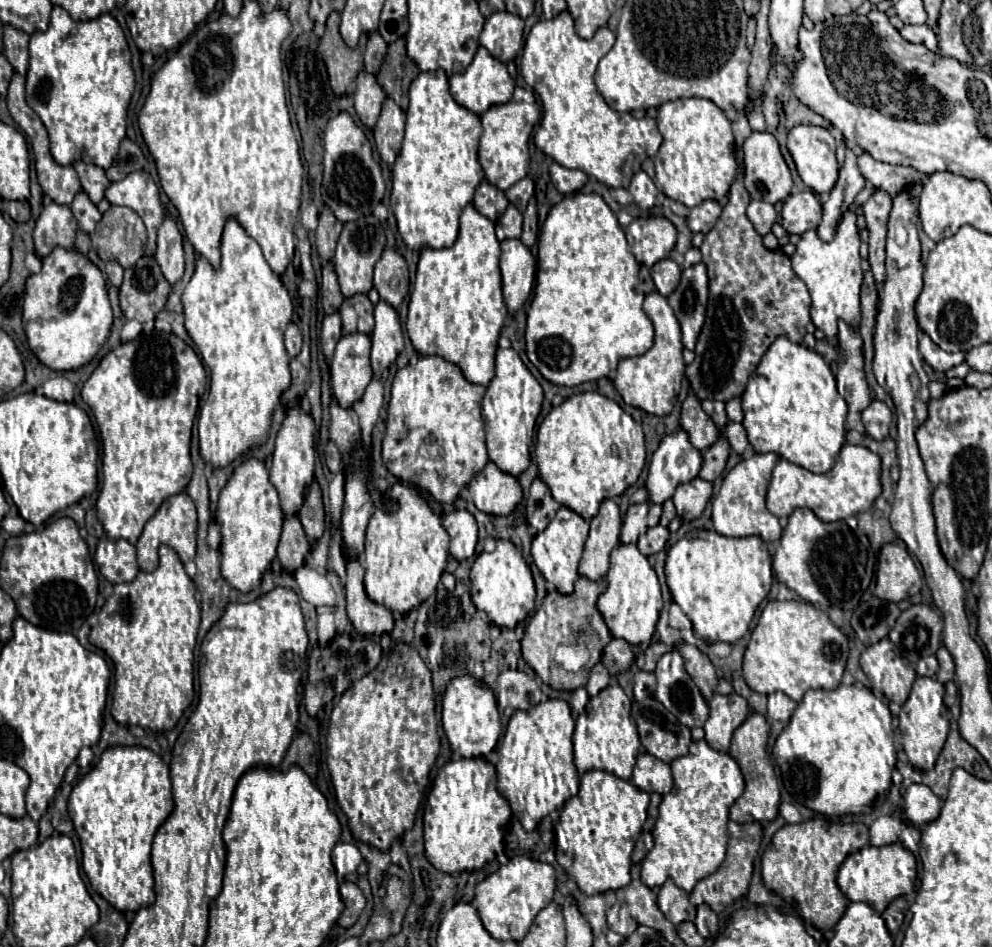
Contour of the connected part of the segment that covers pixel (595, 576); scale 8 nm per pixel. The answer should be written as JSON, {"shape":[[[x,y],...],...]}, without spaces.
{"shape":[[[612,499],[602,501],[598,515],[590,521],[590,535],[584,545],[578,573],[590,581],[600,581],[608,573],[610,553],[620,545],[622,517]]]}

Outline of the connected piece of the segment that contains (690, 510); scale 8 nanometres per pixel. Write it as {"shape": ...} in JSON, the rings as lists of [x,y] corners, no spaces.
{"shape":[[[696,477],[686,485],[680,485],[672,497],[676,515],[682,519],[682,523],[690,523],[698,519],[710,497],[712,497],[712,483],[702,481],[700,477]]]}

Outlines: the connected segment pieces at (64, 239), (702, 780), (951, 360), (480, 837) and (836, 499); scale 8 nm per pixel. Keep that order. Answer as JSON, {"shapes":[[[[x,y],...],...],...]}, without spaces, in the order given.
{"shapes":[[[[50,203],[42,209],[32,239],[34,239],[34,249],[40,259],[50,255],[56,247],[72,249],[74,247],[74,237],[76,237],[76,221],[72,217],[70,207],[66,205],[56,205]]],[[[694,741],[688,755],[670,763],[674,787],[662,797],[660,815],[652,831],[654,849],[642,861],[642,883],[650,889],[672,879],[690,893],[700,879],[712,875],[726,857],[728,809],[744,791],[744,777],[728,753],[714,751],[706,741]]],[[[920,333],[918,349],[920,349],[924,361],[936,371],[948,371],[950,367],[964,361],[964,353],[948,353],[944,349],[940,349],[938,345],[934,345],[934,341],[930,341],[930,337],[926,337],[926,333]]],[[[486,759],[446,763],[432,785],[424,809],[426,859],[442,873],[478,871],[504,852],[504,831],[512,819],[508,801],[496,789],[494,765]]],[[[844,445],[840,453],[836,455],[836,463],[828,473],[816,475],[800,465],[794,465],[786,459],[780,459],[772,471],[768,495],[766,495],[766,507],[772,515],[784,519],[788,517],[796,507],[808,507],[814,511],[814,515],[824,521],[840,521],[846,517],[852,517],[856,513],[868,511],[874,503],[874,499],[880,495],[880,459],[876,453],[862,445]]]]}

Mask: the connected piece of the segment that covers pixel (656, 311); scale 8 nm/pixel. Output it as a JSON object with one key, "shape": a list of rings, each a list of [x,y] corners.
{"shape":[[[650,293],[644,299],[644,311],[650,317],[650,321],[654,323],[656,329],[656,337],[654,337],[654,347],[650,351],[646,351],[644,355],[638,357],[630,357],[630,359],[622,359],[618,363],[618,371],[614,377],[614,385],[618,389],[618,393],[622,395],[626,405],[638,407],[646,413],[664,417],[672,411],[674,407],[674,395],[678,393],[682,379],[684,379],[684,359],[682,359],[682,341],[680,341],[680,325],[678,319],[674,317],[674,311],[670,309],[666,297],[662,297],[660,293]]]}

